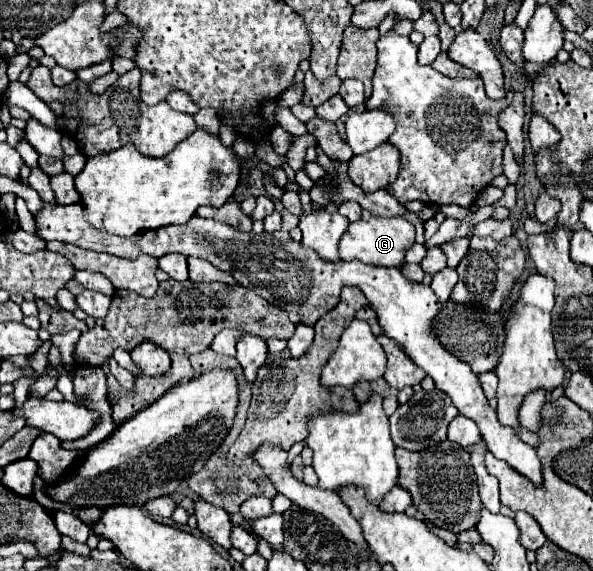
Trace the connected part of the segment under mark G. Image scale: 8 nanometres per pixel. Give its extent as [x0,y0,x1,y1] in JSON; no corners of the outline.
[339,217,415,267]

